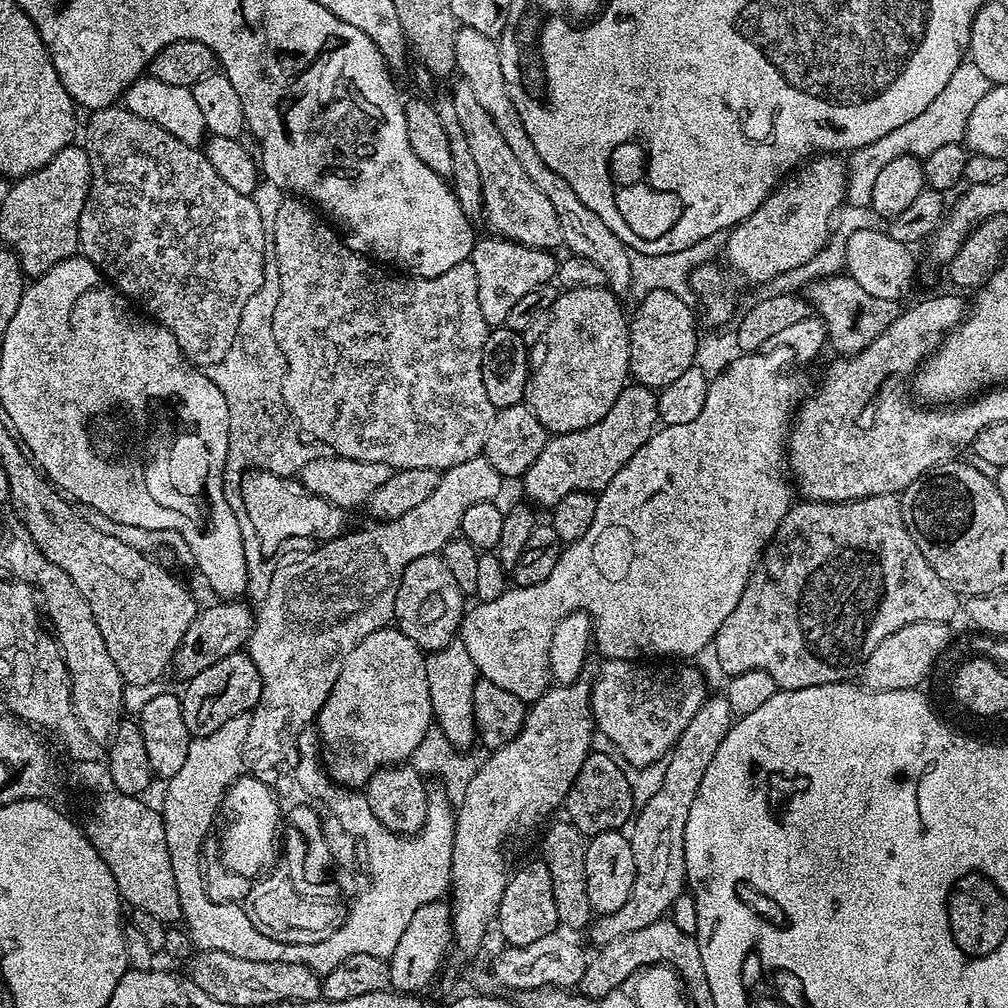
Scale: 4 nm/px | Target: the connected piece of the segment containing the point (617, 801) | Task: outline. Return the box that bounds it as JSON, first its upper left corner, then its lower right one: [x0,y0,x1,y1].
[563,750,634,838]

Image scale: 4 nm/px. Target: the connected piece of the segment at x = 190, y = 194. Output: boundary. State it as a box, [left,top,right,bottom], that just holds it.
[78,106,270,370]

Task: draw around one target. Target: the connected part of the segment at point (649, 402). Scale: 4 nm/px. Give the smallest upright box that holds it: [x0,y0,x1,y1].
[522,383,660,510]

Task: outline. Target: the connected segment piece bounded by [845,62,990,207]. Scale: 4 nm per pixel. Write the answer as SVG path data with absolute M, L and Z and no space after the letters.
M961 62L958 70L954 70L950 82L946 82L945 88L938 94L938 98L934 98L934 102L930 102L929 106L926 106L926 109L922 110L917 117L912 118L903 126L898 126L885 137L878 138L878 141L867 143L866 146L856 148L855 151L849 153L846 162L848 180L845 201L854 206L871 205L878 173L894 158L916 156L923 160L930 154L934 154L935 150L941 146L961 143L966 130L966 122L970 122L970 113L974 110L974 106L978 106L978 102L982 102L982 98L986 98L989 87L986 74L982 74L978 66L970 62Z

